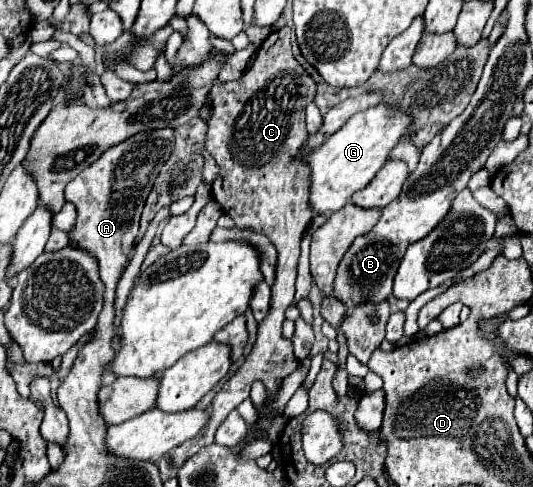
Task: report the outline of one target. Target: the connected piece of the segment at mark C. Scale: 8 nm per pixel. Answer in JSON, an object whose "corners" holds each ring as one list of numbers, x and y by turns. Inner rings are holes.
{"corners":[[289,27,273,31,263,45,257,51,255,63,243,73,241,79,229,81,229,83,215,83,213,89,209,91,209,107,211,115,207,119,209,131,207,131,207,141,205,147,213,155,219,175,213,181,213,197,215,201,223,207,225,213,231,215,237,227,253,227,257,233,263,233,269,237,269,241,277,249,277,267,275,267,275,283,271,287,271,305,269,313,257,327,257,341,251,349,251,353,245,357,243,365,223,383,223,387,217,391,209,405,209,421,205,427,189,441,179,445,177,449,171,451,171,465,181,467,191,455,195,455,201,447,211,445,215,431,219,423,241,403,249,397,251,383,261,379,267,387,267,393,275,391,279,381,285,379,291,371,297,367,297,359,293,357,291,351,291,341,281,337,281,323,285,319,285,309,293,303,295,295,295,277,297,277,297,259,299,259,299,245,303,239,303,233,307,231,313,215,307,211,307,171,303,171,303,159,293,159,301,153,303,143,307,141,309,133,305,129,305,107,315,99,315,81,309,77,309,73,295,61,291,53,291,43,289,43]]}

